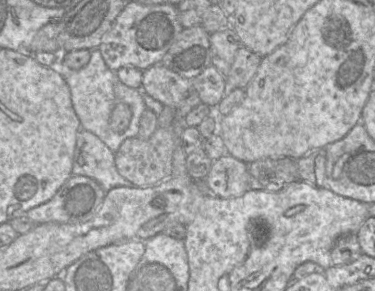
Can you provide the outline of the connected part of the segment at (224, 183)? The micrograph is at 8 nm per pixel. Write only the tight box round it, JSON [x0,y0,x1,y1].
[201,154,251,197]

